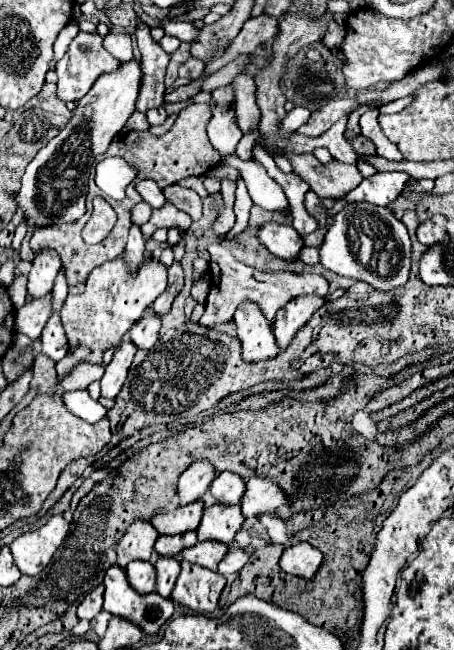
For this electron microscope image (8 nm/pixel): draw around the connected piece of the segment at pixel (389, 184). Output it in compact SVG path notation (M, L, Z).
M406 172L374 174L370 178L364 178L360 186L356 186L346 198L336 201L334 208L328 209L327 225L332 224L334 214L340 212L346 204L364 201L376 206L388 206L392 200L396 200L402 194L408 178L410 176Z

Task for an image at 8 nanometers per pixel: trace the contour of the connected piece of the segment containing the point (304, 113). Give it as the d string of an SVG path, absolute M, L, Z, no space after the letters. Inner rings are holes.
M294 108L292 112L286 114L286 120L282 120L284 130L298 130L300 126L304 126L308 122L308 110L306 108Z

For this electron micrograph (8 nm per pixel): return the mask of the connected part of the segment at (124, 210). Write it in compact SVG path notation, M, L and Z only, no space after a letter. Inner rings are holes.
M132 182L126 198L124 198L122 202L112 202L112 208L114 208L116 214L118 214L118 222L116 222L116 226L112 228L112 234L106 236L106 238L104 238L100 244L96 244L96 246L88 246L88 244L82 240L84 220L76 220L76 222L70 222L70 224L40 226L40 228L34 230L32 240L30 240L30 246L32 246L34 252L36 252L36 250L42 250L42 248L46 248L46 246L48 246L48 248L54 248L54 250L60 254L62 264L64 264L64 268L66 268L68 284L72 286L72 284L76 284L76 282L84 282L84 280L88 278L88 274L90 274L96 266L100 266L100 264L104 264L104 262L108 262L108 260L114 260L114 258L118 258L118 256L124 252L126 240L128 240L128 230L130 230L130 210L132 210L132 206L136 206L140 200L142 200L142 198L140 198L140 194L134 190L134 182Z

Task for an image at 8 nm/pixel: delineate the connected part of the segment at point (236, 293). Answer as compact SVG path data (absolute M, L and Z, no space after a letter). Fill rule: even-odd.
M218 244L208 246L210 252L210 294L206 300L206 312L200 318L200 322L204 326L216 326L222 324L226 320L230 320L234 316L234 310L240 302L244 300L254 300L260 304L260 308L264 308L264 316L268 316L270 322L274 322L274 314L278 308L282 308L288 300L302 296L302 294L318 294L318 296L326 296L328 294L328 280L320 274L294 274L294 272L260 272L258 268L246 266L238 260L234 260L234 256L230 252L226 252L224 248L220 248Z

